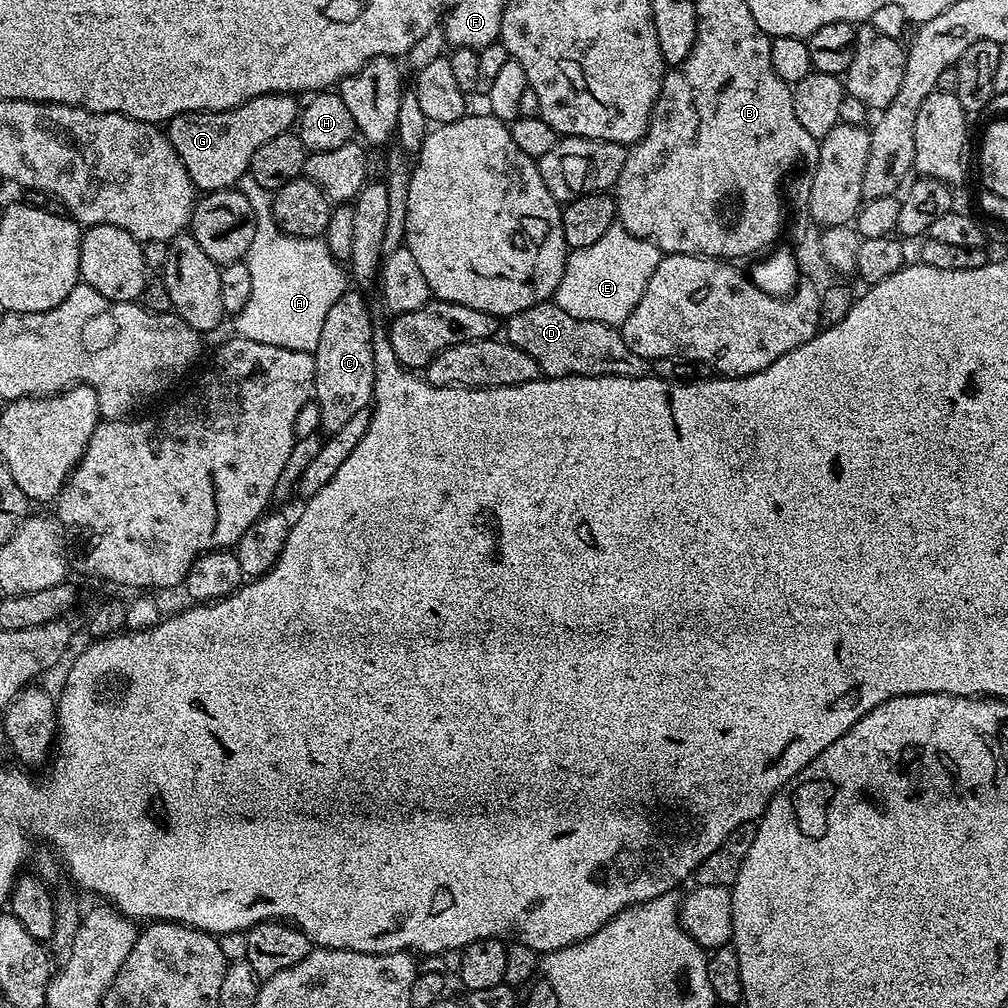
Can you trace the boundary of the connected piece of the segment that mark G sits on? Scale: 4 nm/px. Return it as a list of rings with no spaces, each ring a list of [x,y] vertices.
[[[271,92],[221,112],[182,112],[167,121],[166,135],[186,166],[192,185],[201,193],[236,188],[240,179],[249,175],[258,146],[266,146],[270,138],[278,138],[297,123],[302,104],[296,100],[286,92]]]

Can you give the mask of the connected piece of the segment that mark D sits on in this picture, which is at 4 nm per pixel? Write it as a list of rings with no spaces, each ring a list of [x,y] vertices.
[[[555,302],[530,306],[518,314],[507,317],[502,324],[502,336],[509,344],[526,350],[538,362],[545,377],[557,376],[621,376],[638,378],[645,375],[646,362],[630,346],[626,346],[619,327],[602,322],[575,320]]]

